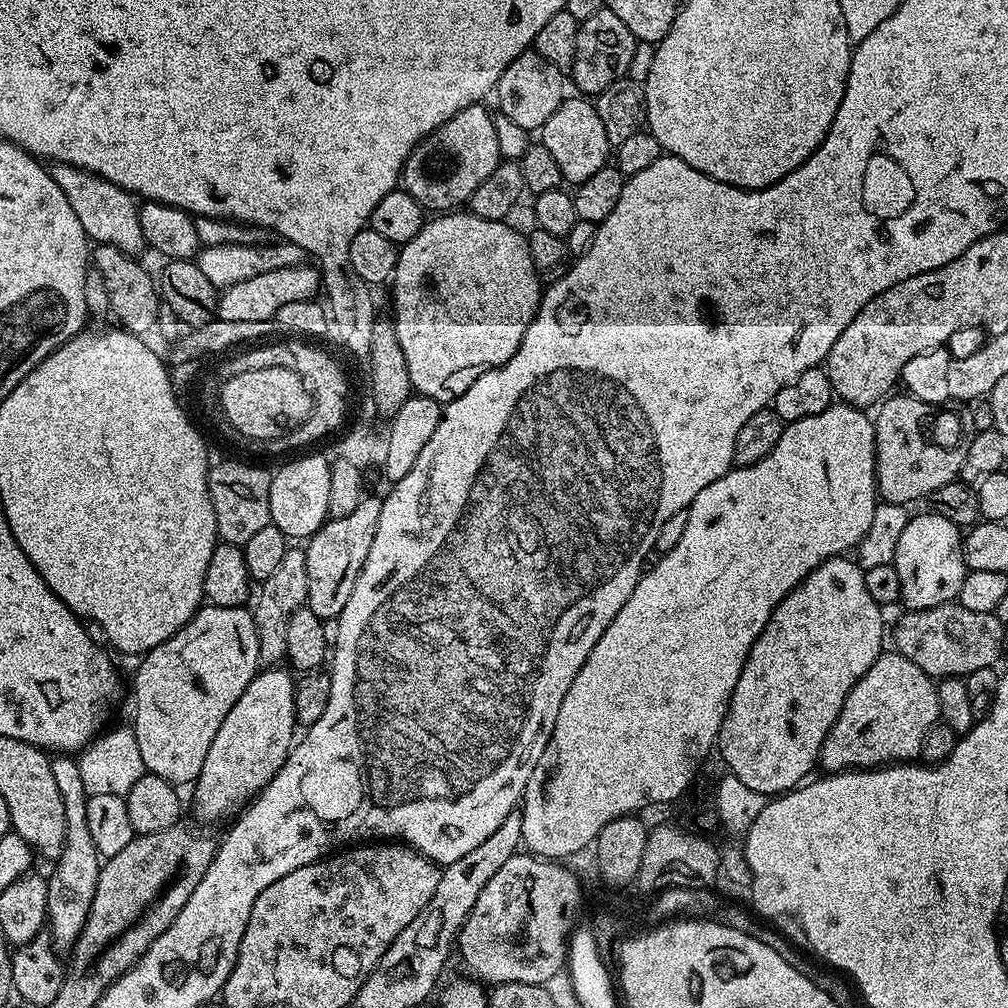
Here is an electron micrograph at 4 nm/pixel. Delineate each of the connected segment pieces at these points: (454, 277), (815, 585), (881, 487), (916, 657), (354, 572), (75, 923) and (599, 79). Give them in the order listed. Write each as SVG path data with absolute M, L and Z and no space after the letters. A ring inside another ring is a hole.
M452 210L447 214L440 214L435 218L429 219L424 228L418 230L418 234L414 238L410 238L410 242L402 245L396 258L396 270L392 273L391 288L393 312L391 315L394 317L396 325L398 346L402 346L402 354L406 354L406 370L410 370L412 387L419 395L429 396L441 402L454 400L459 393L464 391L466 387L465 381L456 380L456 376L470 371L471 368L476 368L475 370L496 368L510 358L514 358L518 346L522 346L522 338L526 334L530 322L536 317L536 311L540 308L540 297L542 295L542 282L536 277L527 239L503 220L478 218L467 210Z
M835 556L819 564L793 592L786 594L786 598L782 598L782 602L774 610L774 614L770 614L770 622L766 622L762 634L758 634L758 638L746 658L746 666L742 666L738 686L734 686L732 697L728 703L728 715L724 717L720 727L718 756L720 752L730 775L738 778L738 781L742 782L743 785L750 786L752 790L760 792L767 798L775 797L777 794L783 794L797 787L807 777L804 775L812 767L814 769L817 767L824 740L828 737L834 722L840 716L842 706L846 702L846 694L850 694L852 687L864 677L866 670L870 670L870 666L874 666L874 662L879 658L880 653L885 651L886 624L884 628L884 616L880 613L883 612L882 605L874 602L874 598L870 598L870 590L866 590L864 573L865 571L859 567L855 559L845 558L844 556Z
M892 394L879 405L880 413L875 413L876 426L876 482L878 492L887 503L910 505L911 500L923 501L938 486L953 483L963 470L970 449L971 440L976 436L972 408L941 406L920 401L909 394Z
M953 602L926 610L908 610L903 614L905 616L893 628L891 625L891 643L893 640L896 643L893 644L895 651L901 652L906 658L910 658L910 662L914 662L914 666L918 666L918 670L922 670L928 676L933 678L947 678L949 676L966 678L970 674L974 674L974 670L999 665L1000 655L1004 652L1006 626L997 618L995 612L978 614L974 610L966 610L966 606L962 606L958 602Z
M366 494L362 502L346 518L329 518L307 541L306 578L308 579L308 602L306 607L314 610L321 620L339 617L346 606L346 598L358 582L358 574L370 554L374 533L378 530L378 517L382 514L382 499L379 495Z
M56 754L51 757L54 770L54 782L58 785L58 794L62 794L62 810L66 810L66 838L62 854L54 861L56 868L48 881L48 918L46 931L52 943L60 950L71 950L76 944L82 926L90 914L94 902L94 890L98 886L98 874L102 857L90 838L90 826L86 823L86 802L89 795L86 786L82 786L80 765L71 755Z
M601 8L594 18L586 18L578 30L578 42L574 46L574 62L570 69L570 80L576 83L577 93L588 98L600 95L610 82L627 77L630 58L634 54L638 41L632 37L630 30L608 8Z

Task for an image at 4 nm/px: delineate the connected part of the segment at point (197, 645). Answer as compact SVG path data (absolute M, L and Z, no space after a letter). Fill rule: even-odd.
M244 606L238 608L201 607L199 612L193 614L192 621L186 626L182 626L182 630L178 630L178 634L174 634L169 640L158 646L154 646L149 652L143 653L141 660L144 661L136 668L136 724L134 723L134 731L138 738L138 750L142 750L142 762L151 775L162 778L170 785L191 785L202 770L202 762L206 762L206 753L210 751L210 742L214 742L214 734L218 734L218 726L222 726L226 714L230 714L234 702L238 702L238 698L242 698L242 690L246 690L246 686L250 686L250 682L261 667L260 655L258 654L258 630L252 613Z

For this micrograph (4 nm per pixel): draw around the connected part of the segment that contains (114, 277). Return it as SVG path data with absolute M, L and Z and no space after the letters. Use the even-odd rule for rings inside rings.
M96 244L90 252L90 264L102 274L102 282L106 286L108 306L111 315L116 315L115 323L126 332L148 334L157 327L156 319L162 307L162 297L158 291L157 281L139 264L139 259L129 253L118 250L118 246Z

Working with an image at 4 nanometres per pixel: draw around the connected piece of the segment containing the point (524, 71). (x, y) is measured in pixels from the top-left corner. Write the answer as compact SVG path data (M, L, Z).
M529 50L518 54L506 70L502 70L502 78L498 78L494 89L494 101L498 107L499 115L511 118L517 126L522 126L529 130L539 130L558 110L558 106L566 99L564 92L564 80L566 84L565 73L554 62L546 62L542 54L534 50Z

